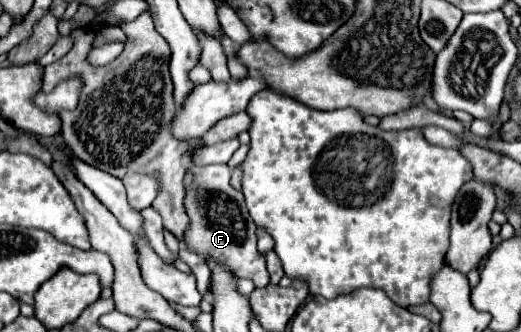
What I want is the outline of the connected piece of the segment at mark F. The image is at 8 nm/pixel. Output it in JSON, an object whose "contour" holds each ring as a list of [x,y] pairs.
{"contour":[[[210,164],[210,166],[194,166],[184,176],[184,208],[190,218],[190,224],[180,238],[180,242],[204,256],[206,260],[214,260],[228,268],[236,278],[248,278],[256,288],[266,288],[270,284],[266,260],[256,248],[256,224],[250,220],[246,212],[244,196],[240,190],[230,184],[230,168],[228,164]]]}

